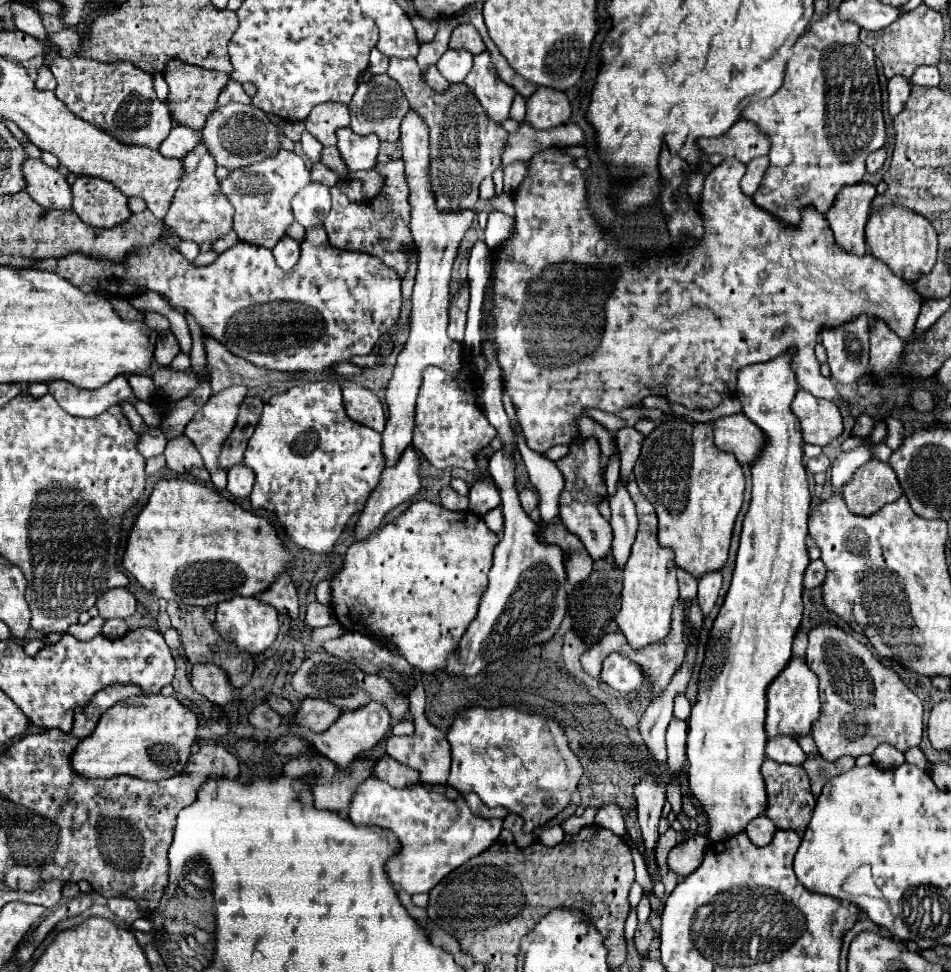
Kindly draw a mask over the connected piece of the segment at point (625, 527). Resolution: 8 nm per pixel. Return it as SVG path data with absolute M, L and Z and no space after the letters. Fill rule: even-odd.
M618 482L618 488L612 496L608 496L610 508L612 508L612 530L614 530L614 542L612 542L612 556L618 568L622 568L630 556L630 548L636 538L638 530L638 518L634 510L634 502L622 482Z

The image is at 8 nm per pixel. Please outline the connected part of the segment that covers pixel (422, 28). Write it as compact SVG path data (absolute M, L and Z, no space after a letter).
M412 16L412 24L416 28L416 34L418 34L420 42L430 42L432 36L436 34L436 22L428 22L428 20L420 18L420 16L418 18Z

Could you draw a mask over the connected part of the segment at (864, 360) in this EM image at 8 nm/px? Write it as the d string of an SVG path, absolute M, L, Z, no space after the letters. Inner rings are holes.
M858 316L838 328L824 330L820 342L828 352L832 378L840 384L854 384L868 372L870 358L870 320Z

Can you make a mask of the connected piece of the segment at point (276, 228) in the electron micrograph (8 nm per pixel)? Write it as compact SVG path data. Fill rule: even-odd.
M280 150L278 156L252 164L250 168L230 172L230 176L220 184L220 188L230 200L230 204L236 208L234 230L238 232L240 240L264 248L274 248L286 236L286 230L294 222L292 198L310 182L310 168L298 154L288 150Z

